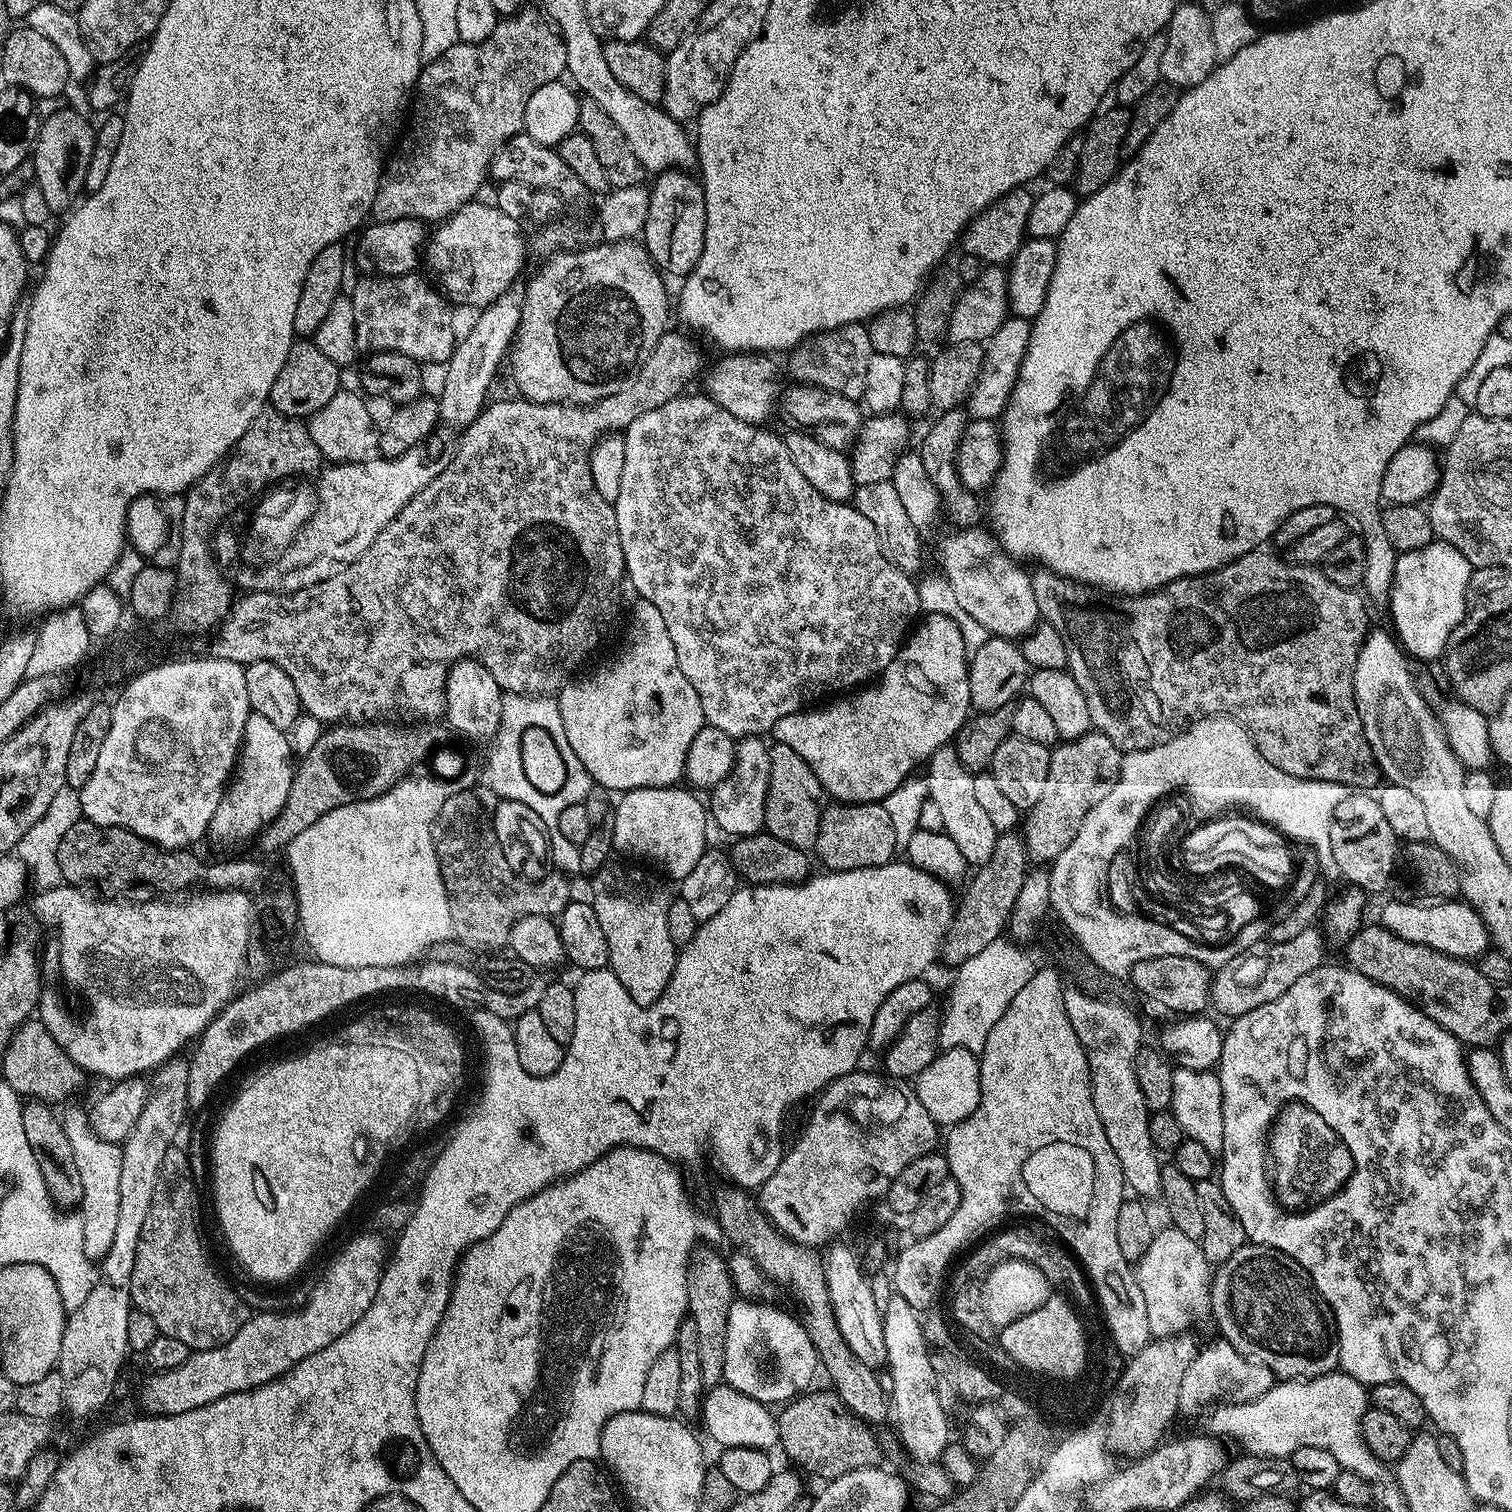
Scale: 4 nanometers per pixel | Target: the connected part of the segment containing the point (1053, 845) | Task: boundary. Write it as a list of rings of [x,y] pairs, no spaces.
[[[1090,730],[1073,740],[1057,743],[1050,751],[1050,774],[1046,774],[1046,787],[1042,798],[1034,807],[1027,809],[1022,824],[1024,851],[1029,861],[1040,866],[1051,865],[1062,850],[1074,842],[1078,830],[1082,830],[1086,814],[1098,806],[1114,790],[1115,780],[1120,774],[1122,753],[1106,734]]]

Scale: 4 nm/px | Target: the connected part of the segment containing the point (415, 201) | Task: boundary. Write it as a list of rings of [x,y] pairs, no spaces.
[[[527,6],[521,7],[507,18],[497,19],[494,30],[490,34],[490,38],[486,38],[480,44],[459,43],[450,46],[450,50],[446,50],[446,54],[442,54],[442,58],[434,58],[427,61],[421,67],[420,76],[416,79],[414,89],[414,99],[410,104],[410,120],[412,116],[412,129],[408,133],[403,133],[402,139],[399,141],[398,147],[395,149],[396,157],[387,161],[384,169],[384,175],[380,178],[380,185],[374,194],[374,202],[372,203],[371,215],[377,221],[387,221],[396,219],[414,219],[421,222],[442,222],[446,220],[453,212],[459,210],[463,204],[470,203],[474,200],[476,191],[484,184],[484,179],[487,181],[490,176],[492,167],[492,159],[494,154],[498,154],[498,150],[506,141],[511,140],[513,136],[521,135],[522,129],[526,124],[528,115],[528,103],[530,102],[530,94],[534,94],[534,90],[538,90],[538,86],[546,86],[547,84],[557,83],[565,75],[566,72],[566,46],[564,39],[561,38],[555,27],[539,11],[535,12]]]

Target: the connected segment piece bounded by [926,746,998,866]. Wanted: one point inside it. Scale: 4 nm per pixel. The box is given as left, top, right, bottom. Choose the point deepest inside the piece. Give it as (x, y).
(950, 783)

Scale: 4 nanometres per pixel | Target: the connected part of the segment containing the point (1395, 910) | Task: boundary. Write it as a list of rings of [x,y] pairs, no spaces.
[[[1453,898],[1428,903],[1432,904],[1407,904],[1404,900],[1392,900],[1381,910],[1379,923],[1406,942],[1433,948],[1442,954],[1453,956],[1456,960],[1472,962],[1489,951],[1488,928],[1479,914],[1465,904],[1463,899]]]

